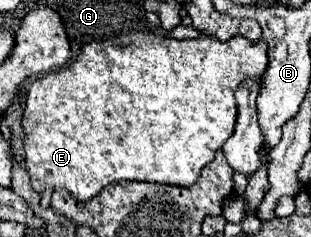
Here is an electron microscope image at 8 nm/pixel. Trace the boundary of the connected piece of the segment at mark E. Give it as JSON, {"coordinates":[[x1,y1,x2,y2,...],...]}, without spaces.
{"coordinates":[[128,34,128,36,116,36,116,38,107,38,102,42,92,42,82,48,82,54,62,72,52,72,40,80,36,80,28,94,26,94,26,108,24,108,24,118,22,126,26,132,24,138,24,156,26,156,26,170,32,178,32,188,36,192,44,192,46,186,52,188,64,188,70,192,72,198,84,202,94,198,102,188,108,184,116,184,122,180,136,180,136,182,158,182,158,184,172,184,172,186,192,186,200,170,214,160,216,152,224,146,224,142,232,136,234,126,236,126,236,116,238,116,238,104,234,98,236,88,246,80,256,80,264,74,264,68,268,68,268,44,264,40,248,40,244,36,234,36,228,42,220,42,214,38,194,38,194,40,176,40,160,34]]}

